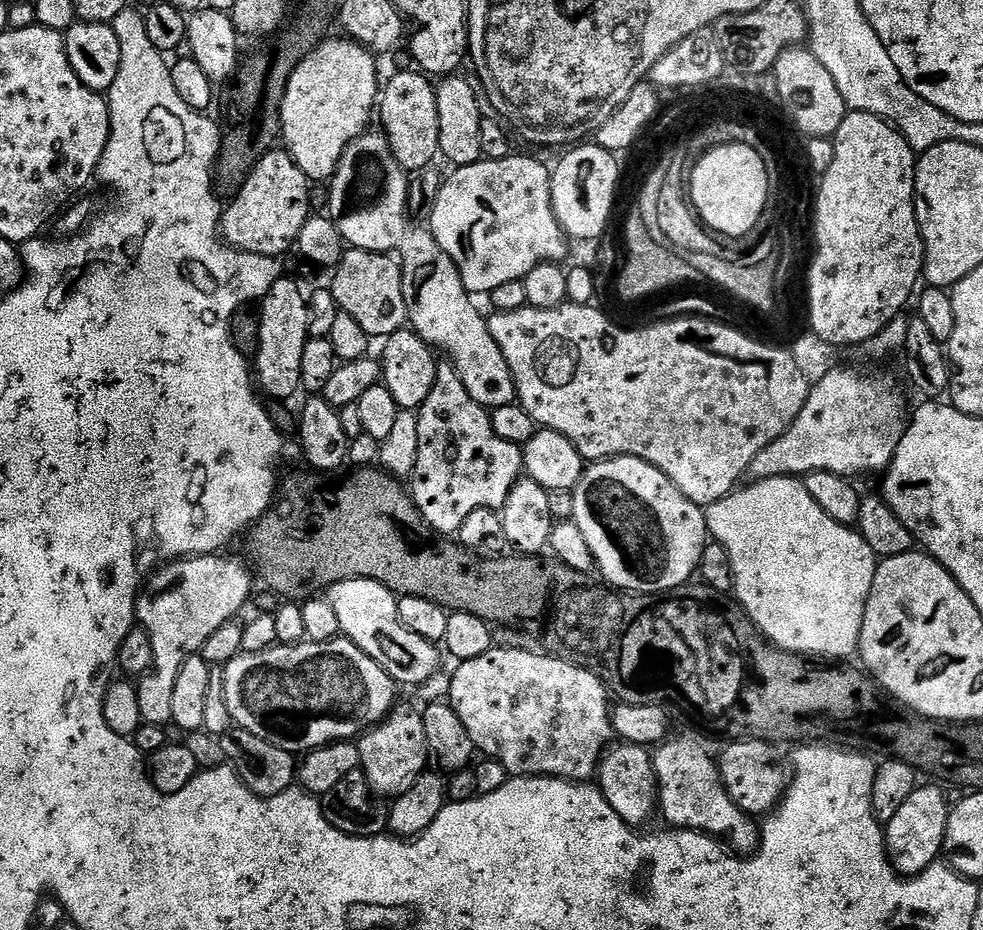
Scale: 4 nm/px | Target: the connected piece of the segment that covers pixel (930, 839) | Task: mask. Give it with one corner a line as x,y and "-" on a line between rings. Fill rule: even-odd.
924,783
912,791
906,802
902,802
898,814
894,814
894,818
890,818
890,822
884,828
884,845
888,851
888,861
901,878
922,875
942,856
950,800
944,797
945,789
939,783

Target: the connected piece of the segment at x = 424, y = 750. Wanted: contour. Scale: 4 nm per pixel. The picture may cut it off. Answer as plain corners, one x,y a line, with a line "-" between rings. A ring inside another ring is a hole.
400,708
389,712
386,719
375,728
368,729
359,737
359,771
363,772
368,784
377,797
395,798
406,794
414,782
429,767
428,748
424,734
424,718
412,708

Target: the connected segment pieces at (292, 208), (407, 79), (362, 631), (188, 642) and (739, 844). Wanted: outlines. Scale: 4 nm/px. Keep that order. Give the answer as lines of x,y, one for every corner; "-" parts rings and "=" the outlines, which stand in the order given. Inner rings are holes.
287,151
268,152
257,159
252,168
252,173
246,178
242,190
231,197
232,204
223,209
220,214
220,227
218,236
229,248
235,248
238,252
249,252
259,256
283,257
283,252
293,251
297,238
302,232
302,226
306,226
310,209
308,209
308,187
310,181
308,175
301,171
298,165
292,161
=
419,70
400,72
388,80
388,85
383,85
378,96
378,124
384,136
388,139
389,150
393,159
400,164
405,173
413,174
419,168
424,168
432,159
437,159
440,150
440,131
438,130
438,104
436,102
436,89
433,81
=
373,580
338,582
327,589
326,599
338,618
341,633
358,646
358,650
378,662
397,685
424,684
439,670
441,649
433,641
411,632
400,621
396,609
398,597
386,585
=
228,554
171,561
163,565
137,595
136,619
150,638
156,676
156,680
145,679
145,684
141,683
136,690
140,719
145,724
164,726
171,721
170,698
174,698
174,682
182,662
188,656
197,655
220,627
237,619
252,592
254,576
249,565
243,559
231,560
224,555
=
668,738
663,741
652,752
652,770
656,775
656,790
658,793
658,812
669,820
671,827
676,830
687,830
689,832
703,832
704,835
713,838
725,836
740,854
751,854
760,847
760,828
757,821
748,813
741,810
725,791
720,782
720,770
715,759
708,757
704,748
699,748
692,740
672,740

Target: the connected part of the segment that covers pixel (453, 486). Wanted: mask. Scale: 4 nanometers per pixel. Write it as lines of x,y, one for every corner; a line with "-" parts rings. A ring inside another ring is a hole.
443,363
435,365
430,394
426,394
426,402
422,402
416,412
418,454
410,477
410,495
421,520
437,536
452,538
459,533
462,522
474,514
474,510
500,510
503,507
507,494
524,472
524,453
521,445
506,442
494,434
489,409
474,402
466,386
462,386
462,378
458,378
455,368
451,363

